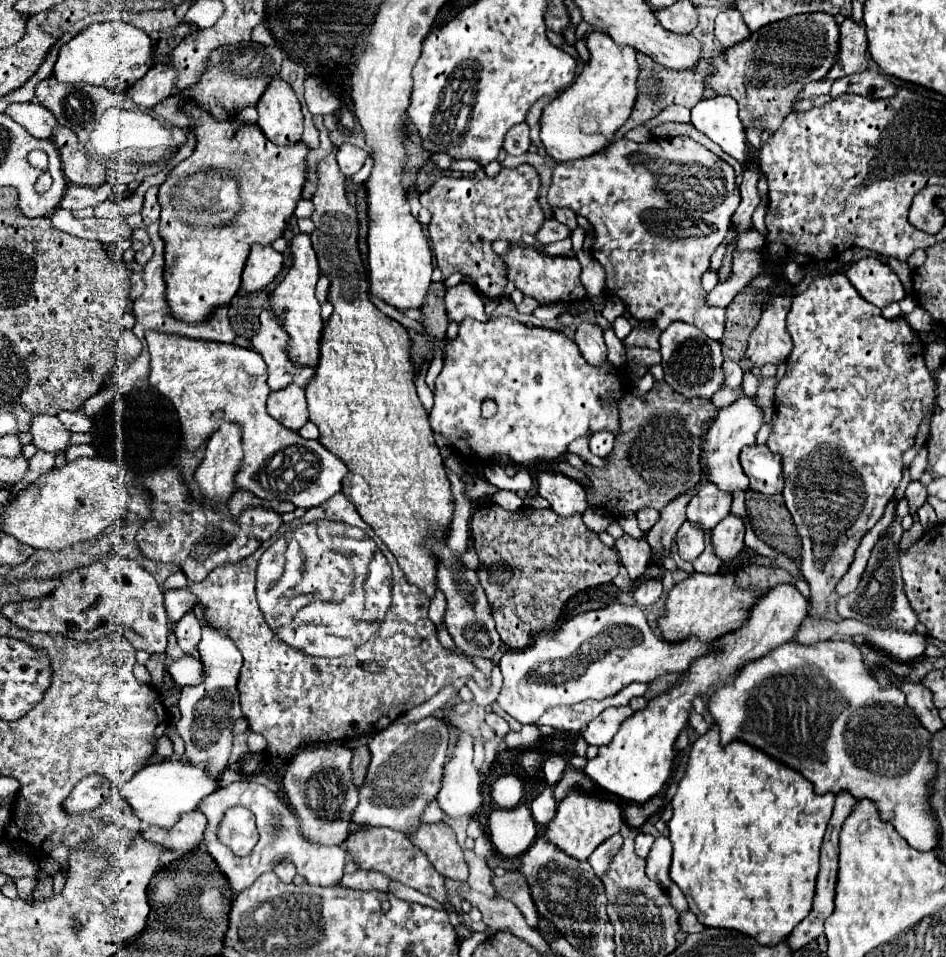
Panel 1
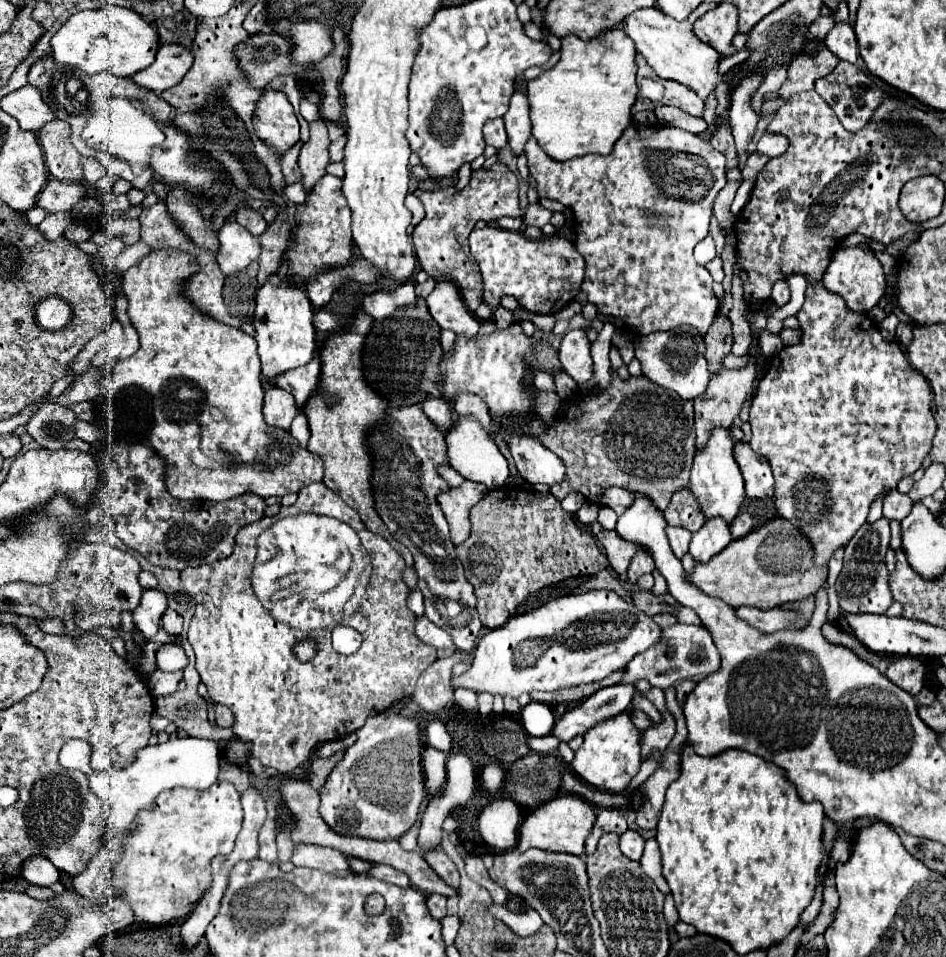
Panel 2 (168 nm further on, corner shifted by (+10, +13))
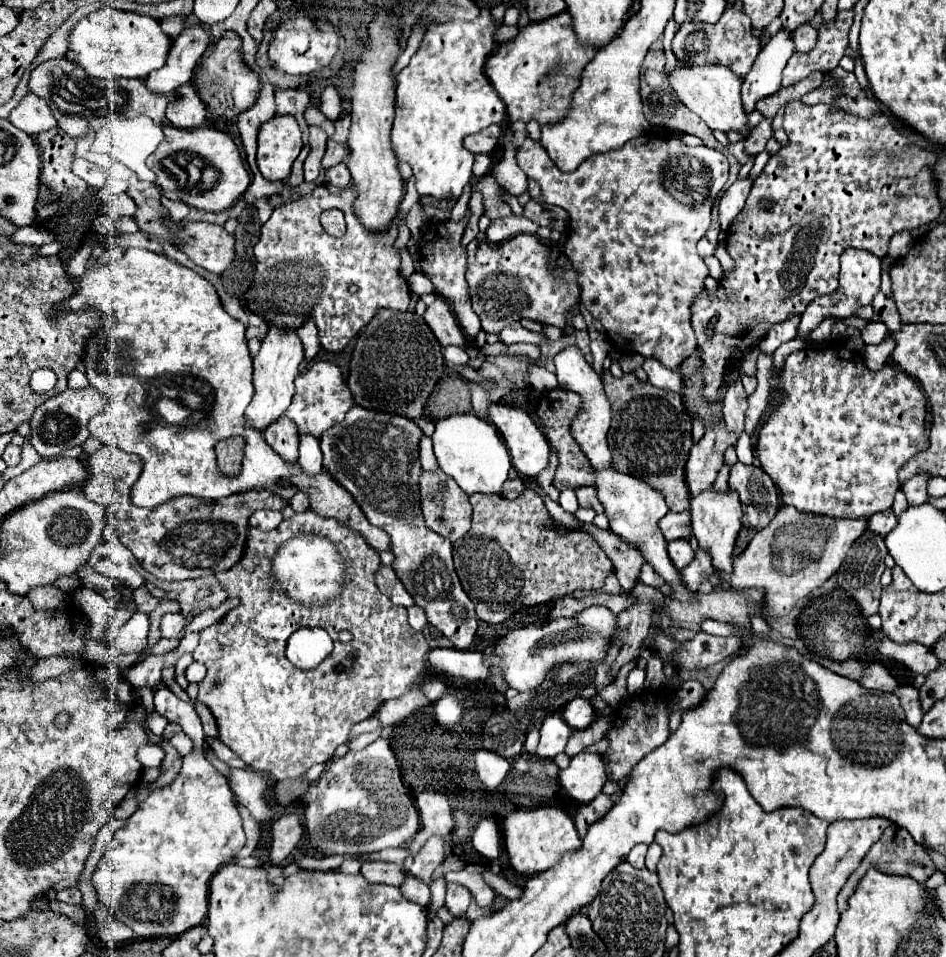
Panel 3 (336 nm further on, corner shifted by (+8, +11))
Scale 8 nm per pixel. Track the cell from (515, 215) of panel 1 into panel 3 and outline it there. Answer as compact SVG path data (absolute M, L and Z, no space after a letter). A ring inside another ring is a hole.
M470 211L466 213L466 217L460 223L454 223L454 221L432 223L432 227L428 229L428 233L424 235L424 241L422 241L422 263L420 265L422 265L422 273L434 283L434 289L438 291L438 295L450 303L452 313L456 315L468 341L474 341L476 335L480 333L480 319L476 317L476 313L472 313L472 307L468 301L468 287L466 287L468 283L464 279L466 249L460 245L468 215L470 215Z

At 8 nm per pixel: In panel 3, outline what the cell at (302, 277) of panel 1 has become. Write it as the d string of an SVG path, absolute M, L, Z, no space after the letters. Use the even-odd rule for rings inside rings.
M272 327L268 331L266 339L262 341L258 355L254 357L256 395L244 413L244 419L250 427L254 427L256 431L266 431L268 425L276 423L284 415L284 411L288 409L288 405L292 401L294 379L298 375L298 367L302 361L304 361L304 351L302 351L302 343L300 343L296 331L284 331L284 329Z

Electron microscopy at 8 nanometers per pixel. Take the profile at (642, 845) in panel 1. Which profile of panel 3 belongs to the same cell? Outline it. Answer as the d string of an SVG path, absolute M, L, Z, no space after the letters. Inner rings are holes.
M636 845L630 853L628 853L628 863L634 867L634 869L644 869L644 857L646 857L646 845Z

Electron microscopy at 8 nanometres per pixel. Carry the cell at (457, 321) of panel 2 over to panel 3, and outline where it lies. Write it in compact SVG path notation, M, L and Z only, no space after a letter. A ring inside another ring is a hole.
M436 297L436 301L426 309L424 321L432 329L434 337L440 341L442 347L460 345L466 349L466 353L470 357L478 355L478 351L472 345L468 345L464 333L460 333L460 325L456 325L456 321L452 321L452 309L448 309L448 303L442 297Z

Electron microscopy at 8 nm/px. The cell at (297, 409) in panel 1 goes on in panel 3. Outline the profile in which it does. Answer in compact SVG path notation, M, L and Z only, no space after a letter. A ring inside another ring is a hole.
M282 417L276 425L268 427L264 433L264 439L272 447L272 451L280 455L286 463L298 461L300 437L296 437L296 431L292 429L292 423L286 417Z

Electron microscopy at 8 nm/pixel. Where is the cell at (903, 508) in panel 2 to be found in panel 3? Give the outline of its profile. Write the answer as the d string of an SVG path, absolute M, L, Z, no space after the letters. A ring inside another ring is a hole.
M888 509L888 511L880 511L880 513L876 513L876 515L870 517L868 531L884 537L884 535L888 535L892 531L894 525L896 525L896 515L892 513L892 509Z

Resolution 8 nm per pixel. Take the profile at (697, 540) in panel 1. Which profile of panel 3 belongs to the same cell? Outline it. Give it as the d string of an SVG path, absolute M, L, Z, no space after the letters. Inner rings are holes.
M686 539L682 541L672 541L672 545L668 545L668 557L672 561L672 565L680 571L684 569L688 563L694 561L694 551L690 547L690 543Z

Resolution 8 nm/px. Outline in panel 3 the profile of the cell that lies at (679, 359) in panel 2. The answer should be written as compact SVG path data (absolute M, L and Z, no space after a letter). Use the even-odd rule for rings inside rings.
M646 359L642 369L648 373L648 381L654 385L654 387L662 387L662 389L672 389L672 391L678 391L682 389L682 381L680 381L680 373L678 371L670 371L670 369L664 369L664 365L660 365L658 361L652 361L652 359Z

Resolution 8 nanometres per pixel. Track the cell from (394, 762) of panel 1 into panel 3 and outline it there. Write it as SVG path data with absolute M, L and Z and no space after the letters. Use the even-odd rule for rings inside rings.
M382 737L362 751L330 759L318 783L308 787L304 807L310 845L322 855L362 855L402 847L420 829L414 799L402 783L390 741Z

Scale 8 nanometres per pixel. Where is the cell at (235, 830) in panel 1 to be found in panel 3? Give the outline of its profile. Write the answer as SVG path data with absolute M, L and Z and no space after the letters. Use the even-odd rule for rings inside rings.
M160 683L154 691L156 713L166 717L170 723L182 727L182 731L194 741L194 753L184 757L178 777L160 789L152 789L144 801L140 801L136 813L116 831L114 839L106 845L106 851L92 873L92 887L98 899L110 907L114 919L128 925L136 939L162 939L178 937L188 929L206 921L208 909L208 883L212 875L236 857L244 847L246 835L242 829L242 817L236 807L236 797L228 787L224 775L220 775L204 759L204 731L194 705L178 699L166 683Z

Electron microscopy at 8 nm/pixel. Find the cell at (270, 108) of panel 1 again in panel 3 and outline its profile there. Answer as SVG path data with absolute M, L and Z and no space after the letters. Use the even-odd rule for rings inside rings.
M276 115L264 123L258 133L256 163L264 179L284 181L292 171L292 163L302 149L300 129L294 117Z

